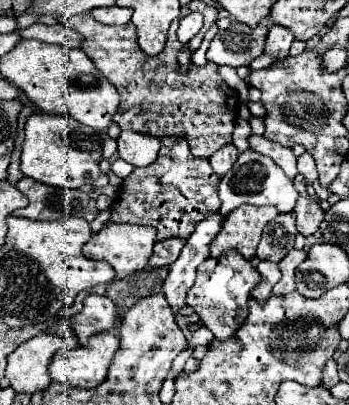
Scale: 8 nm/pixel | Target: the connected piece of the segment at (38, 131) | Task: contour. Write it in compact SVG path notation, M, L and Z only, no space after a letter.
M35 113L27 119L25 125L25 141L19 169L23 171L23 175L35 181L43 181L45 185L79 189L85 183L93 183L101 175L99 171L101 149L103 149L101 135L81 125L79 121L65 115Z

